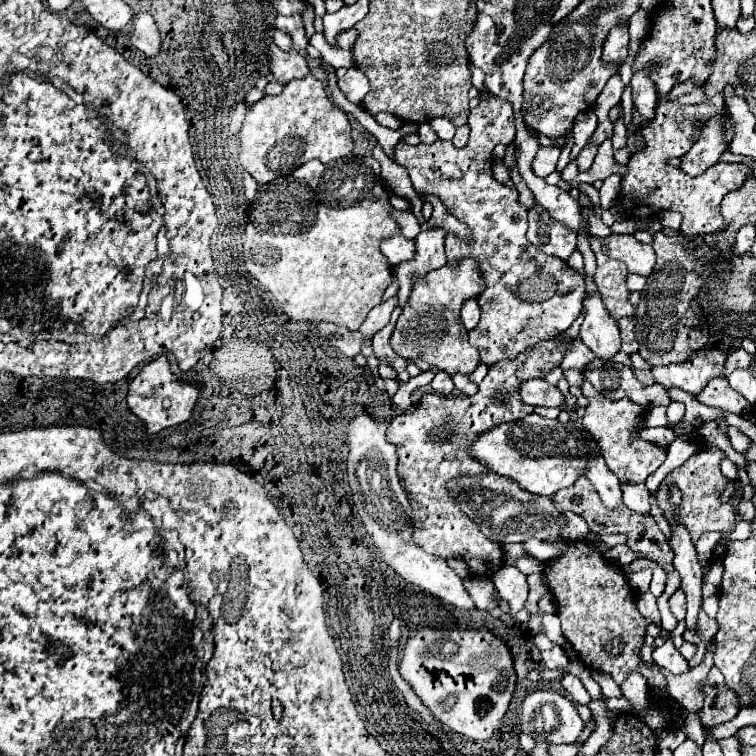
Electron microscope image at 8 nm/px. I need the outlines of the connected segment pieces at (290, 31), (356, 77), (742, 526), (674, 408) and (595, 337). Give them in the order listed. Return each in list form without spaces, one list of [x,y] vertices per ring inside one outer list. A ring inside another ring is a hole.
[[[296,13],[291,16],[277,15],[275,19],[275,28],[285,31],[291,39],[293,39],[293,48],[303,50],[309,44],[309,39],[306,36],[305,27],[302,16]]]
[[[356,66],[350,67],[347,73],[339,79],[339,87],[347,95],[347,99],[357,105],[363,103],[365,95],[370,90],[369,80]]]
[[[740,520],[735,529],[729,533],[725,533],[722,535],[721,540],[715,547],[713,547],[712,555],[714,554],[714,550],[719,545],[725,545],[726,541],[730,540],[744,540],[750,537],[752,533],[751,522]]]
[[[673,401],[673,403],[667,407],[667,419],[669,419],[671,423],[681,423],[683,417],[685,417],[685,405]]]
[[[599,293],[595,297],[585,297],[583,305],[587,313],[579,337],[593,353],[597,353],[599,359],[611,361],[621,349],[621,333],[617,319],[609,315]]]

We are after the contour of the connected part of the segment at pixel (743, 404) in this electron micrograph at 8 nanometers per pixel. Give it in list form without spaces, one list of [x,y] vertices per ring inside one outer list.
[[[725,377],[711,379],[707,383],[707,387],[697,395],[697,401],[723,409],[723,411],[729,411],[729,413],[737,413],[737,415],[743,415],[749,407],[747,399],[741,393],[733,391]]]

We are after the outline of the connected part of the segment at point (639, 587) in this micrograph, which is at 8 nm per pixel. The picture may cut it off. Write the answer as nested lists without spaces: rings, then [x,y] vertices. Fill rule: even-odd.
[[[639,571],[627,575],[629,585],[635,589],[635,593],[647,593],[649,591],[649,581],[651,581],[651,571]]]

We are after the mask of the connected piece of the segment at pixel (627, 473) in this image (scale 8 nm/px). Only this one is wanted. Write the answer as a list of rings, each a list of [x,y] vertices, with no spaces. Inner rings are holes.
[[[589,381],[583,383],[581,387],[583,395],[589,399],[587,411],[583,415],[583,423],[585,429],[589,429],[589,433],[593,433],[593,437],[599,441],[603,459],[607,463],[607,467],[619,477],[619,481],[623,483],[643,483],[663,461],[665,461],[665,451],[653,443],[653,441],[643,441],[639,439],[639,431],[645,425],[645,417],[647,417],[647,407],[637,405],[629,399],[621,399],[621,401],[611,401],[605,395],[601,395],[599,391],[593,389],[593,385]],[[629,421],[635,421],[635,427],[629,433]]]

